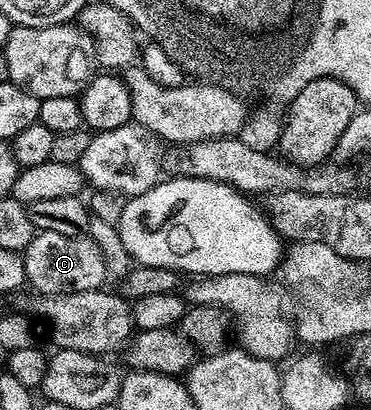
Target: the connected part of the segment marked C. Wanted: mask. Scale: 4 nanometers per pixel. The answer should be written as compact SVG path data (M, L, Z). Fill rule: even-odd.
M36 231L33 242L22 252L26 283L32 284L36 293L45 296L64 296L74 292L97 292L109 275L107 260L101 246L93 242L90 235L65 237L63 234Z

